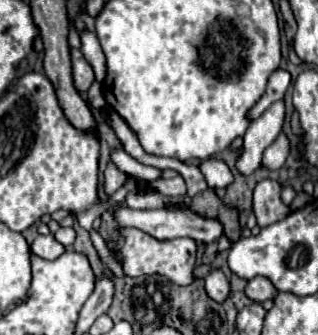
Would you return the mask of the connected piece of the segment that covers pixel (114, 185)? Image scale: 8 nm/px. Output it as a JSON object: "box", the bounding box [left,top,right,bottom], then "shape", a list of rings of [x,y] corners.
{"box":[104,162,128,194],"shape":[[[110,162],[110,164],[106,166],[106,170],[104,170],[104,192],[106,192],[106,194],[114,194],[118,188],[124,186],[126,178],[128,178],[128,176],[126,176],[124,172],[120,172],[114,162]]]}

